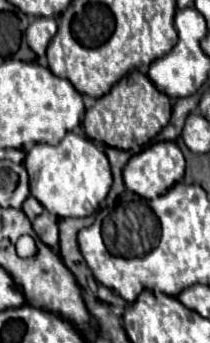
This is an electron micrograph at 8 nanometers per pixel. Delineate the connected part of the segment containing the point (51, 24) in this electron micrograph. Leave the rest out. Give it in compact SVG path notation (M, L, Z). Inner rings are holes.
M33 18L25 36L27 36L27 44L29 48L37 54L37 62L45 64L45 50L49 40L53 38L53 34L57 32L57 22L55 18Z

